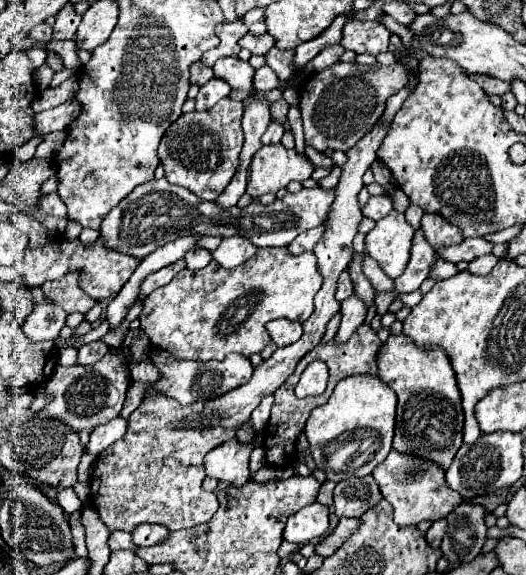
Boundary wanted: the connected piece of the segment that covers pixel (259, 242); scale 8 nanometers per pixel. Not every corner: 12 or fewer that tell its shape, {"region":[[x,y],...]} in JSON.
{"region":[[168,180],[138,188],[100,226],[142,260],[186,234],[286,246],[322,226],[334,190],[220,208]]}

